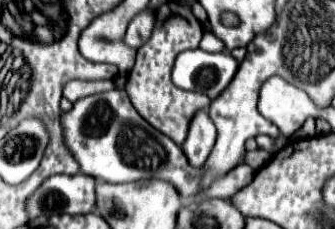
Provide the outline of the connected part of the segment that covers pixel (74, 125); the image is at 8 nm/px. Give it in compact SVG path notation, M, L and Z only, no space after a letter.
M125 87L107 93L95 93L73 103L67 113L61 113L63 143L81 167L81 173L95 177L97 181L125 183L145 179L167 179L183 197L219 197L227 199L241 187L251 183L255 171L247 163L239 163L227 175L215 177L207 189L201 189L203 167L191 167L181 147L177 147L167 135L151 127L131 105Z

